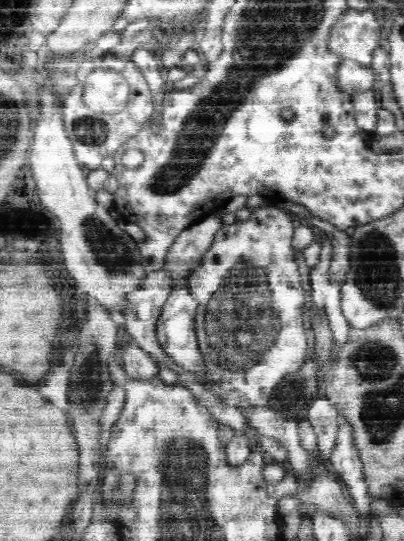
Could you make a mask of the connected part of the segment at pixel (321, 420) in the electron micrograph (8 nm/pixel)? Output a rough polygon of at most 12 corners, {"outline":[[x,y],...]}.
{"outline":[[314,397],[305,410],[327,461],[340,423],[337,402]]}

